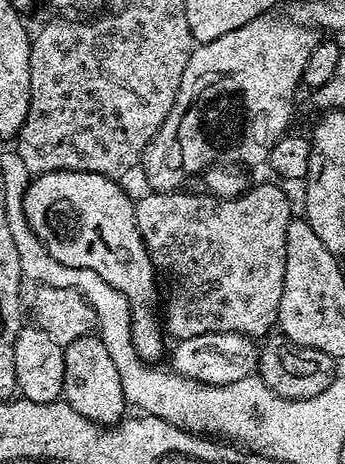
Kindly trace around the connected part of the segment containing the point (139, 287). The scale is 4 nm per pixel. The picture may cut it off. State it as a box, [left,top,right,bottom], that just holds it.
[22,172,164,362]

